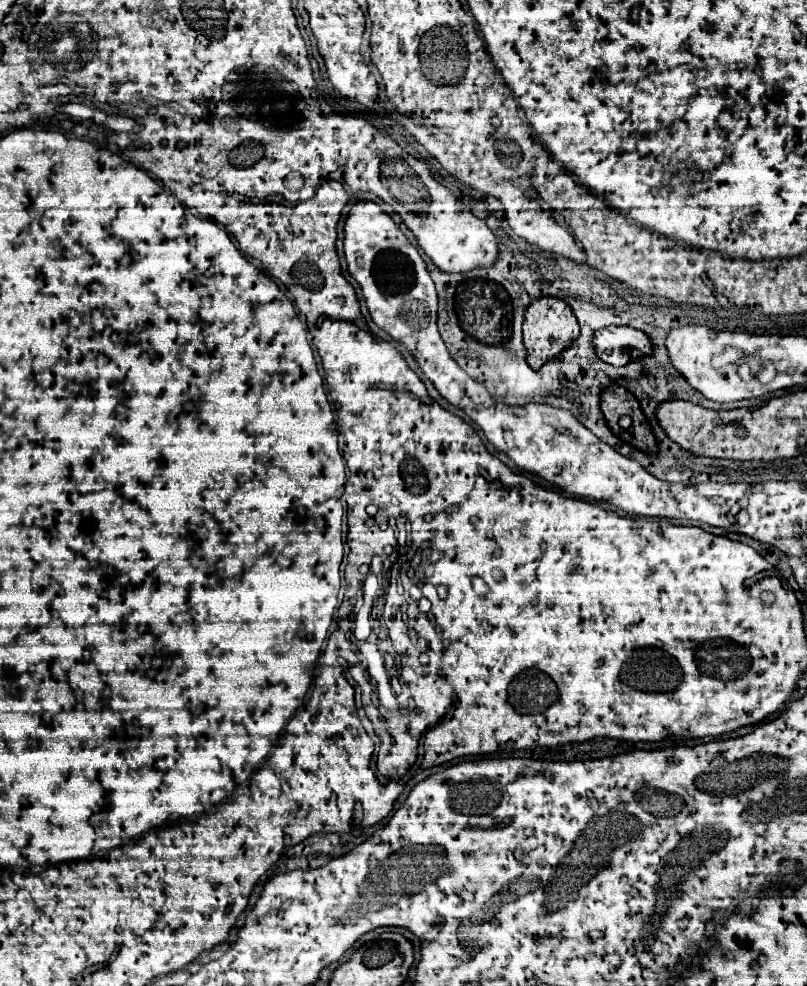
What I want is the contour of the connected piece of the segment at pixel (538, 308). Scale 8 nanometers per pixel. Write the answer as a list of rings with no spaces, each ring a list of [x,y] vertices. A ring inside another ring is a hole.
[[[543,295],[527,307],[525,323],[523,323],[523,343],[527,349],[527,363],[533,369],[539,369],[547,359],[559,355],[565,347],[571,345],[573,339],[577,339],[577,335],[579,335],[577,319],[575,319],[571,307],[563,299]]]

